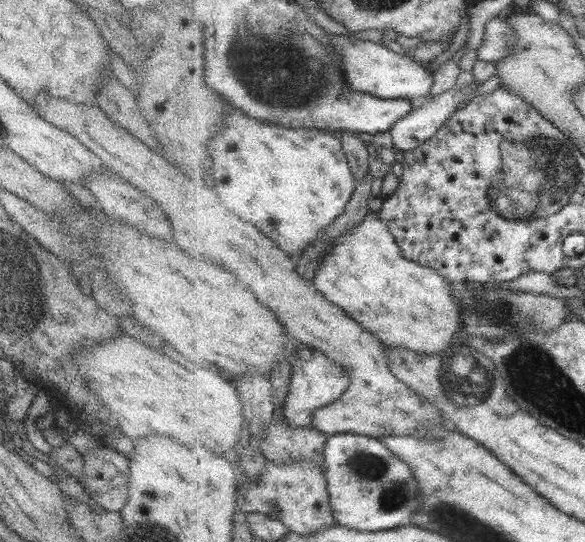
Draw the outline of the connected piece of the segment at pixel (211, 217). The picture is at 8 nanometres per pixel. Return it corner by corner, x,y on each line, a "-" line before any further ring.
52,99
50,105
40,105
38,113
50,125
66,129
78,137
78,141
94,155
98,155
114,173
124,177
132,187
140,189
146,196
152,197
164,212
164,217
168,218
173,241
182,251
228,265
228,270
235,273
260,302
276,312
291,337
301,345
316,347
334,364
344,367
352,375
350,388
343,397
315,412
313,425
316,429
328,436
338,433
364,434
375,438
382,435
414,435
432,441
444,437
446,428
454,430
438,407
392,372
385,343
376,334
366,330
356,318
351,318
340,306
328,300
322,292
318,292
310,274
300,275
290,253
284,251
267,234
262,235
262,231
256,229
254,224
234,217
230,209
222,205
214,189
206,187
202,181
188,181
160,155
152,153
124,129
112,125
98,107
86,109
84,105
68,105
68,101

